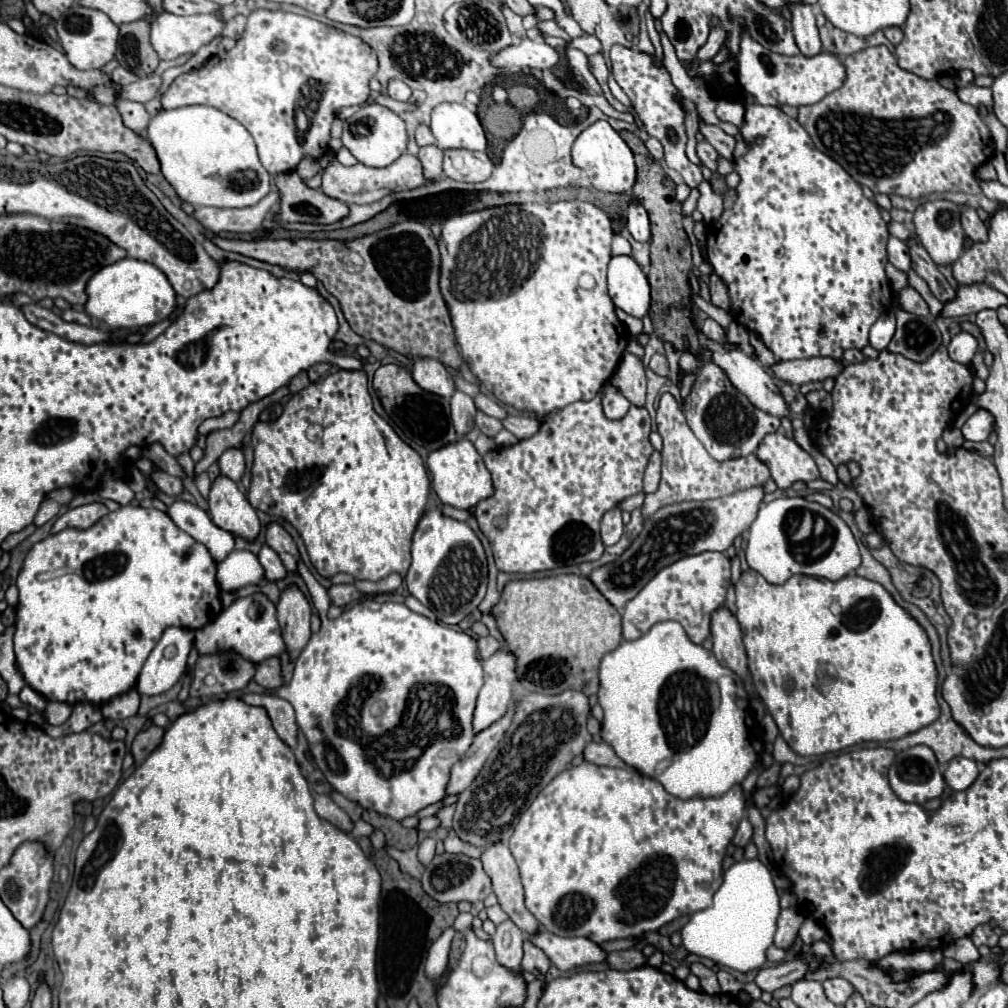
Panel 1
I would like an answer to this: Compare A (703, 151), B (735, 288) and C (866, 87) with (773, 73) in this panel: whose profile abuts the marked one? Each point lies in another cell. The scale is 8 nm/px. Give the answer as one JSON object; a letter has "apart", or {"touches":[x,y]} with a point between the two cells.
{"A":"apart","B":{"touches":[766,105]},"C":{"touches":[833,90]}}

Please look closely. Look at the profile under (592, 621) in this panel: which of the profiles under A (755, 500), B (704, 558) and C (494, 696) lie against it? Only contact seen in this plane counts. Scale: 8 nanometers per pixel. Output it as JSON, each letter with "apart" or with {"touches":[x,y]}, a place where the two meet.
{"A":{"touches":[603,594]},"B":{"touches":[621,626]},"C":{"touches":[515,662]}}

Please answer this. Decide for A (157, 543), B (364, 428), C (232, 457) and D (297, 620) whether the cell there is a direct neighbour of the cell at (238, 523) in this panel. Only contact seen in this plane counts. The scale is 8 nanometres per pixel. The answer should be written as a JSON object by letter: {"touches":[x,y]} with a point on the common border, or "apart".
{"A":"apart","B":{"touches":[249,502]},"C":{"touches":[228,477]},"D":"apart"}

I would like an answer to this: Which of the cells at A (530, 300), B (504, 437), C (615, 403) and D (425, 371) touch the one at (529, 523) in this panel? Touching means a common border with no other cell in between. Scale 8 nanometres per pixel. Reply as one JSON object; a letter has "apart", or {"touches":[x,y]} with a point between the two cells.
{"A":{"touches":[570,403]},"B":{"touches":[508,446]},"C":{"touches":[606,415]},"D":"apart"}

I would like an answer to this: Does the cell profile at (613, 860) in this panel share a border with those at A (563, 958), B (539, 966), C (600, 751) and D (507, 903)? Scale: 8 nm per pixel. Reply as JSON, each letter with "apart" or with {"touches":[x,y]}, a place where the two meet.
{"A":{"touches":[570,936]},"B":"apart","C":{"touches":[603,765]},"D":{"touches":[523,886]}}

